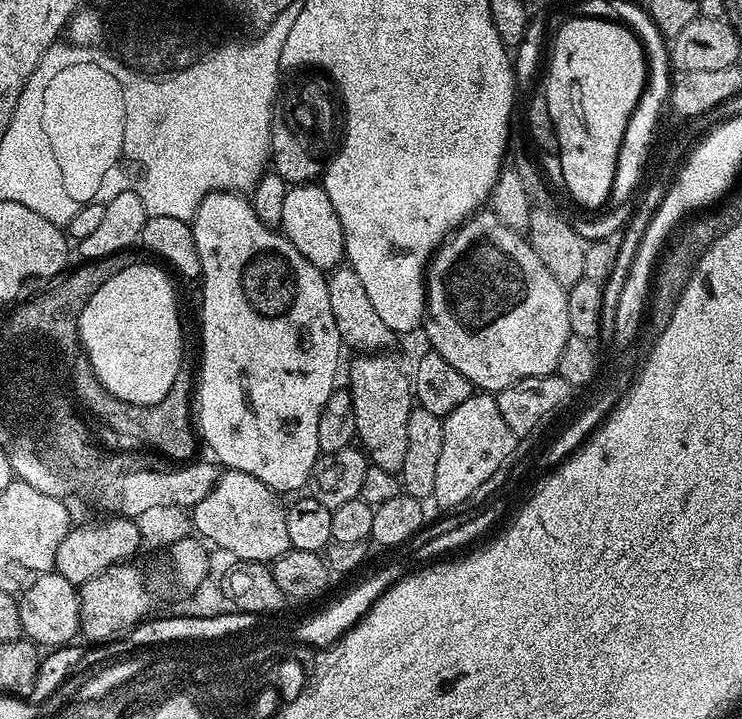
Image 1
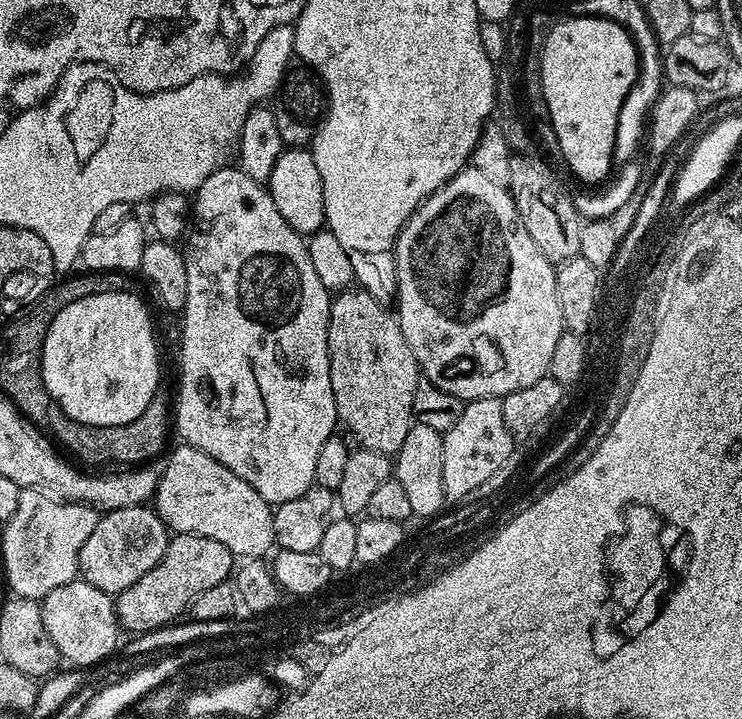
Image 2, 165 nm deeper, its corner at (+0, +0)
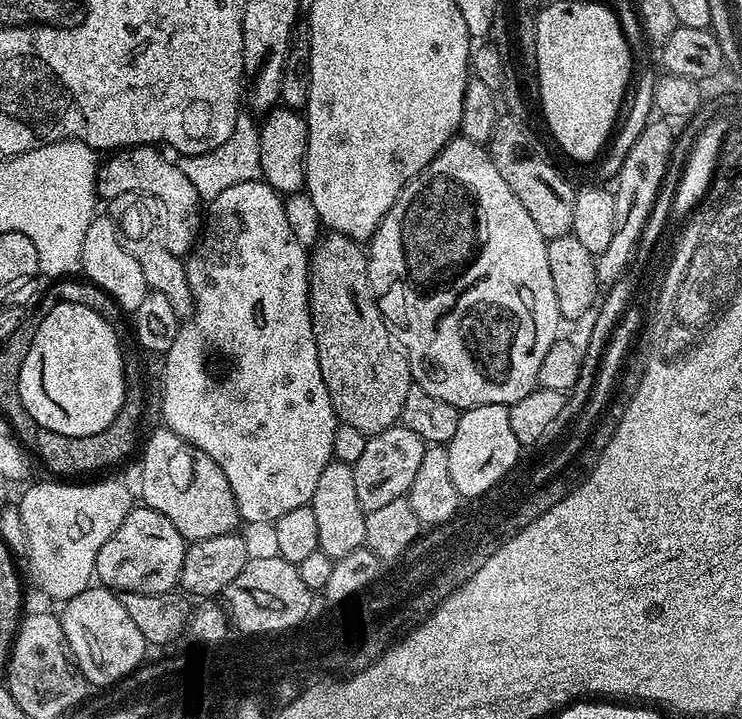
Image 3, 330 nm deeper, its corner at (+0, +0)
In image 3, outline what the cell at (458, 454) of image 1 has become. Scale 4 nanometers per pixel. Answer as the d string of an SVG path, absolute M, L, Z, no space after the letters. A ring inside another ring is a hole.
M503 404L474 406L461 411L458 430L454 430L454 438L446 445L450 478L461 498L467 493L480 492L480 489L487 488L508 468L516 452L513 431L510 427L510 414Z

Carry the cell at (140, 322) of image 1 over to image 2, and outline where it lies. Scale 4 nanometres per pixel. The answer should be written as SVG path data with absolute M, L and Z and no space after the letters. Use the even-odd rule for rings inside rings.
M135 291L107 292L106 294L90 294L90 298L78 298L70 302L70 306L58 310L54 322L50 322L50 330L46 334L45 344L42 346L40 376L45 390L52 399L53 405L63 415L70 417L74 422L85 424L91 428L109 428L110 426L126 426L126 422L134 422L150 406L152 397L157 395L160 384L160 352L156 349L156 332L152 329L152 316L144 305L140 296L135 296Z

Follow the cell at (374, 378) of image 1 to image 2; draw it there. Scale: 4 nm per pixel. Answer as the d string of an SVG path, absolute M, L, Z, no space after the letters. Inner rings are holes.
M366 291L335 293L330 306L328 353L339 423L356 435L359 447L385 454L397 452L412 429L414 390L422 378L420 364L402 334L399 319Z

